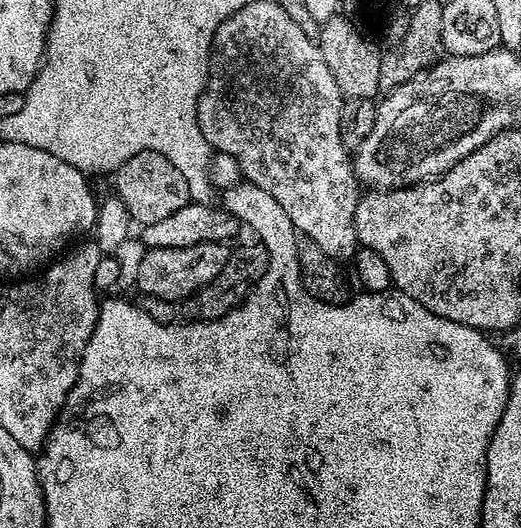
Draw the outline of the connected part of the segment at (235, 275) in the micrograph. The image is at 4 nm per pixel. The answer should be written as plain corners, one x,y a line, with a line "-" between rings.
262,245
247,246
244,250
232,249
225,260
225,268
217,272
217,276
209,284
205,284
197,293
191,297
182,299
179,302
166,302
160,298
144,297
141,305
143,311
153,320
164,324
171,324
180,314
183,320
210,320
213,318
223,318
231,310
235,310
247,299
248,294
261,280
261,276
267,270
267,251

